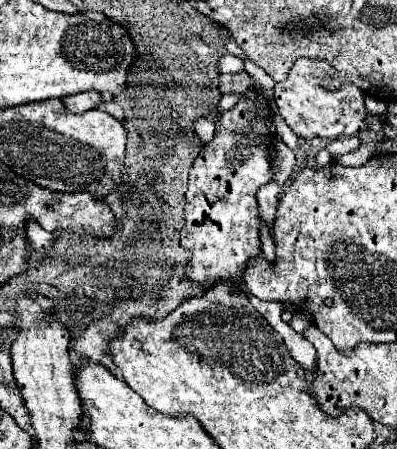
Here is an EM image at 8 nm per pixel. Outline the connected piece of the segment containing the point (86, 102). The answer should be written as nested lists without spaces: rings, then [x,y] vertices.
[[[89,91],[89,93],[75,93],[75,95],[69,95],[69,97],[63,99],[65,107],[69,111],[73,111],[73,113],[85,113],[85,111],[89,111],[93,107],[99,107],[101,101],[103,101],[101,93],[93,93],[93,91]]]

